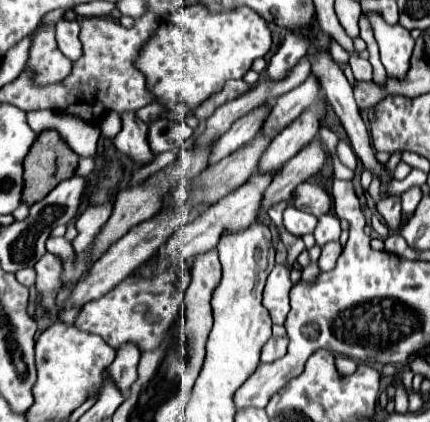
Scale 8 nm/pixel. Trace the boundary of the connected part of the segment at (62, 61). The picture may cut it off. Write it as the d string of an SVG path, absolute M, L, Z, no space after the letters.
M40 24L32 36L30 56L24 70L30 68L38 86L48 86L64 80L72 72L72 62L64 58L54 40L50 40L50 24Z

